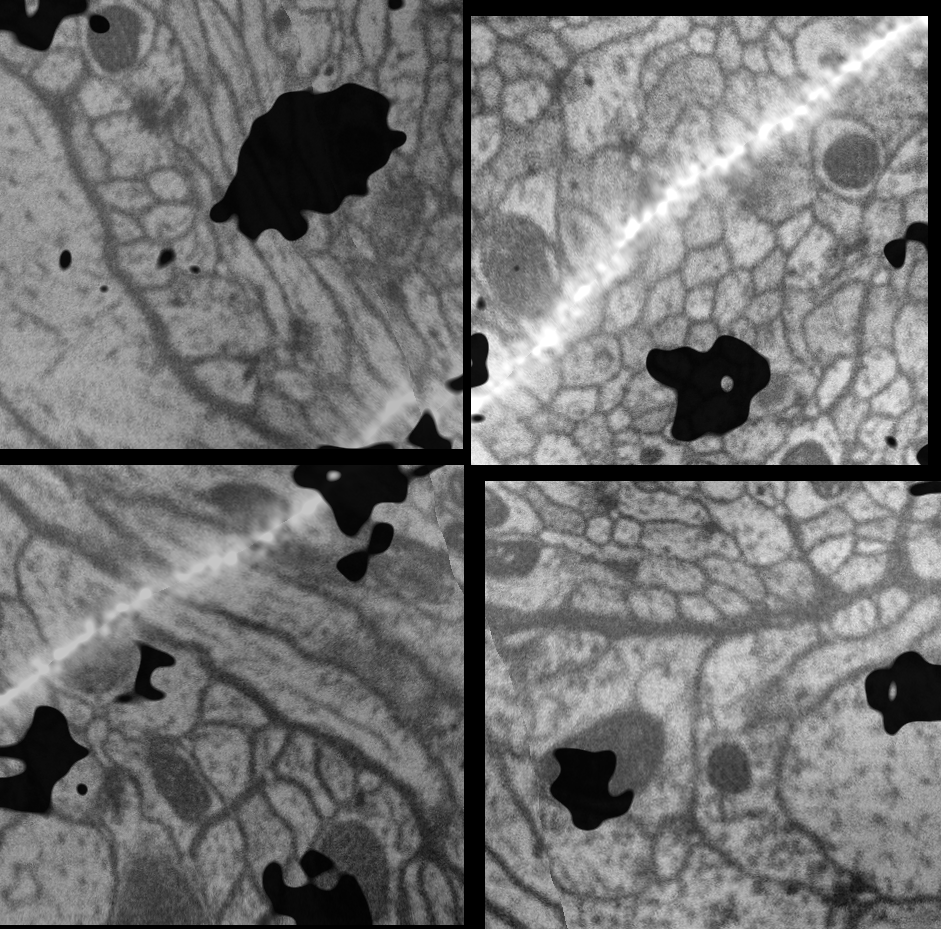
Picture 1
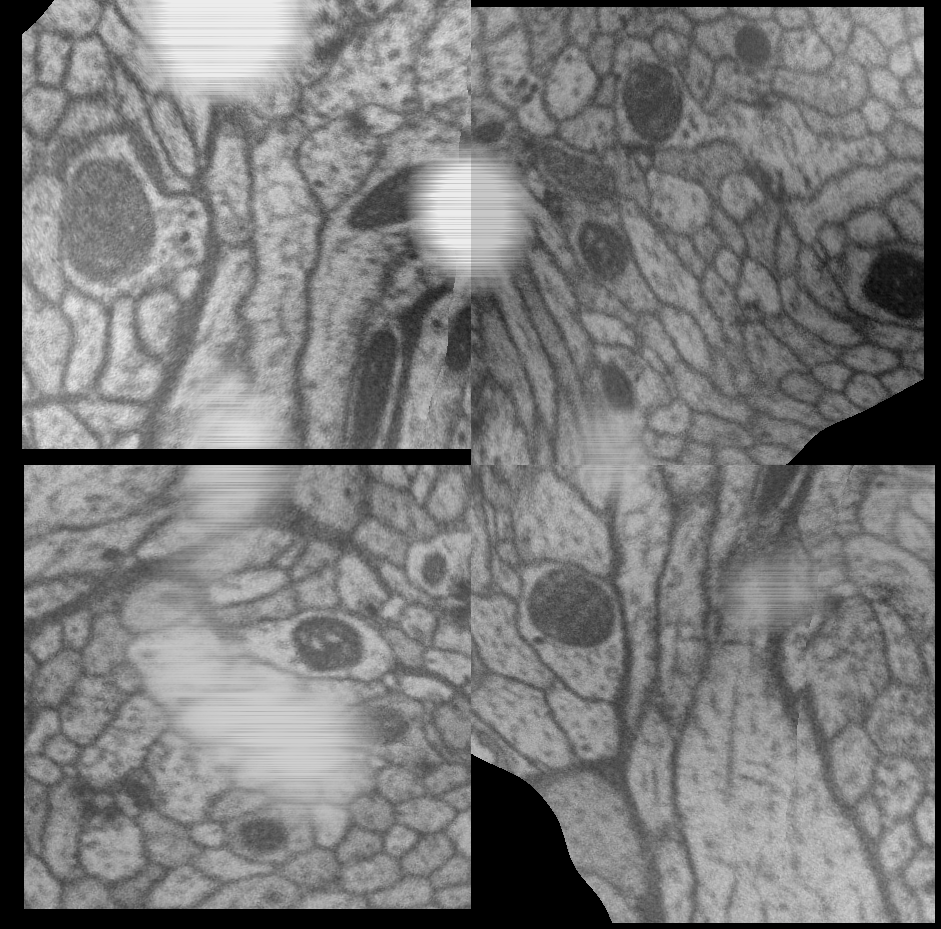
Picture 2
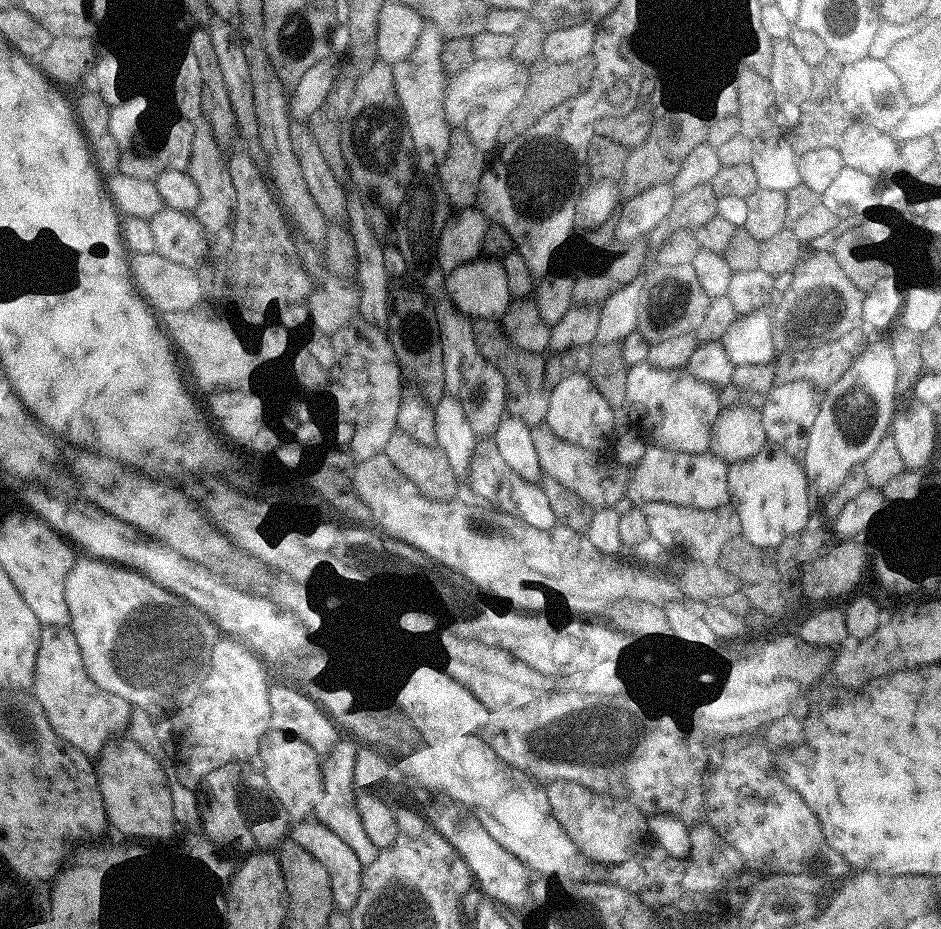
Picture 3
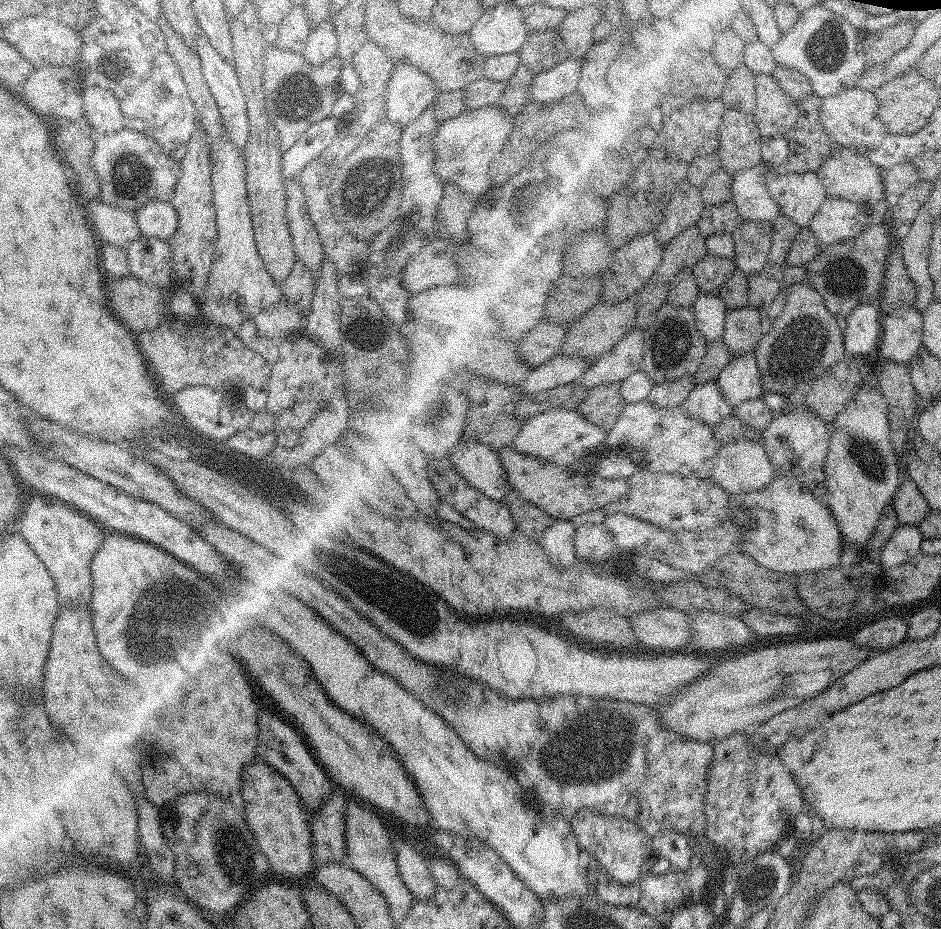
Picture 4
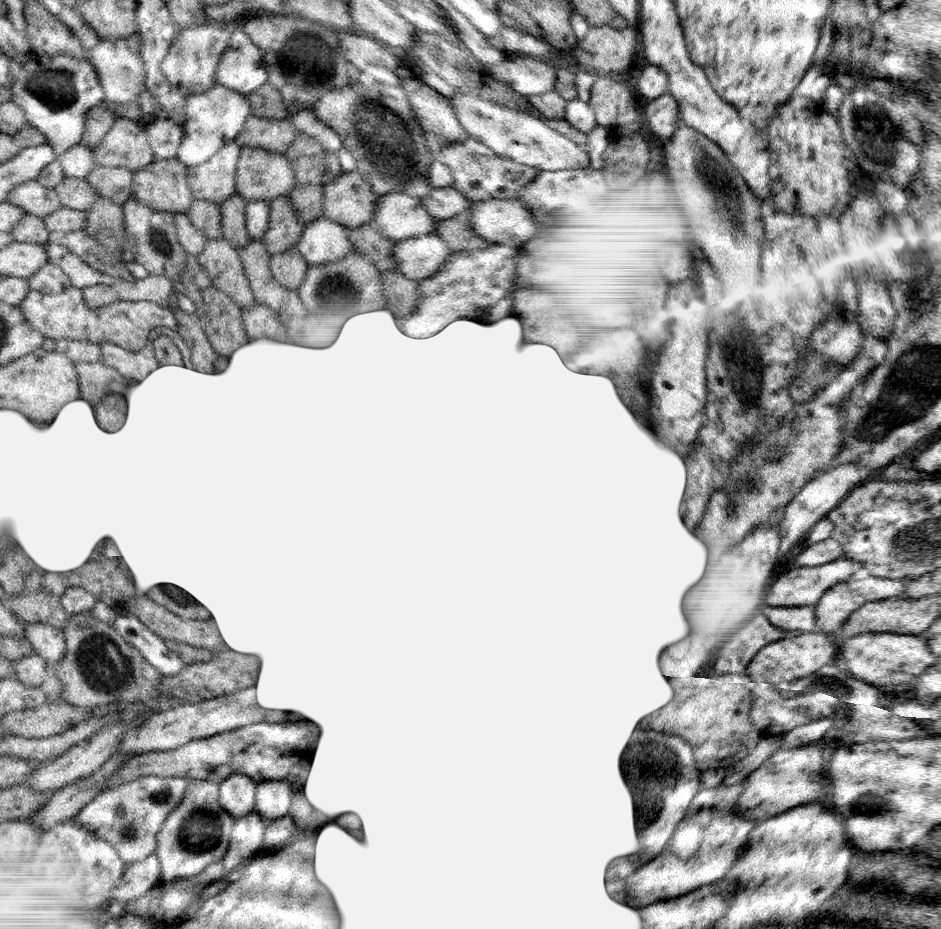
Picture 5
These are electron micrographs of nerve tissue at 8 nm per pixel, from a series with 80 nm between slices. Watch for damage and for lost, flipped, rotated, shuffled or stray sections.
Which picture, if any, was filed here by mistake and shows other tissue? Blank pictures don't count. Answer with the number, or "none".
none

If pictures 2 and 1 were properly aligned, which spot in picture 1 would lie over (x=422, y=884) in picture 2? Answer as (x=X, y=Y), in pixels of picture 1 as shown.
(x=677, y=251)

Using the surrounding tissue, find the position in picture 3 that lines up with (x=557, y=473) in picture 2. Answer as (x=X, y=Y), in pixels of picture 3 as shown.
(x=253, y=735)

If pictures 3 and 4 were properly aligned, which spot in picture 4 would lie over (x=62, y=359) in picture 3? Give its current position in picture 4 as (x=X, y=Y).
(x=55, y=376)

